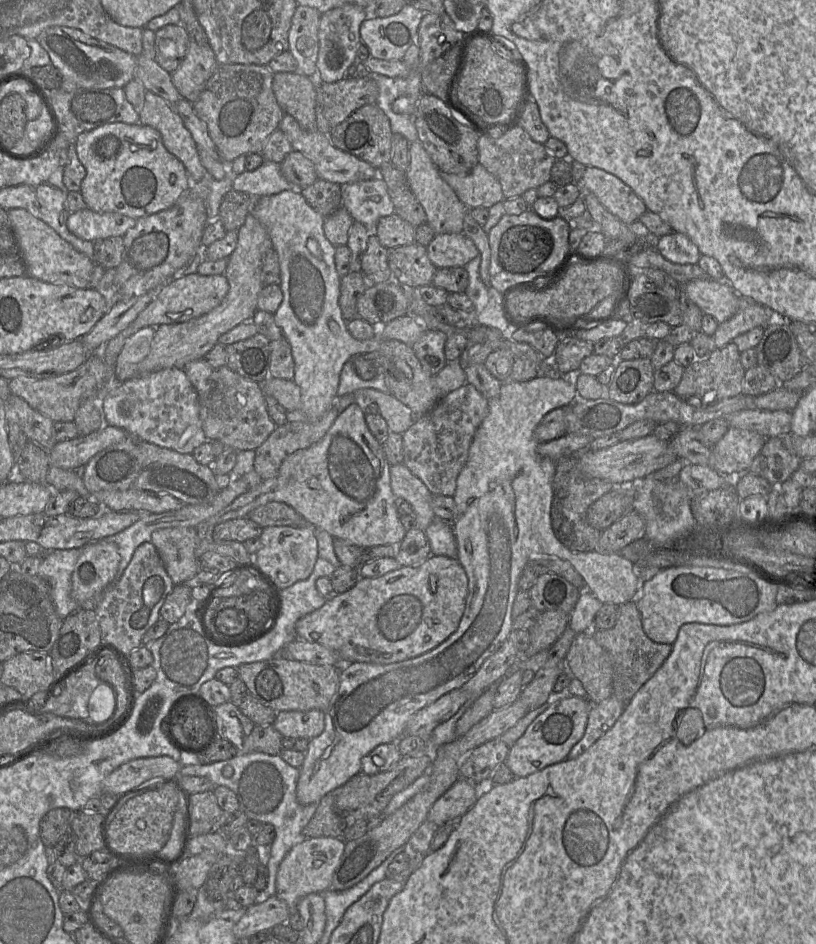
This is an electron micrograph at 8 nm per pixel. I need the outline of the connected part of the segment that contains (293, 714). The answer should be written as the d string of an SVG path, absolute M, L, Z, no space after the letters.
M318 709L281 711L276 713L272 725L283 738L306 738L310 741L324 730L325 712Z

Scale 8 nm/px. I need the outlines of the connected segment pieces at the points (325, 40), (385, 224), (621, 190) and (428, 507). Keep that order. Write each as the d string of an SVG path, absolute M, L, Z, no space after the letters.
M354 4L343 5L321 15L317 69L322 83L335 83L345 78L345 71L357 60L357 51L362 44L360 26L367 18L368 11Z
M394 212L380 218L372 232L383 247L393 249L414 243L415 228Z
M572 162L573 182L579 189L580 196L582 193L593 193L600 203L613 215L619 218L625 224L631 224L638 220L639 217L647 211L645 203L640 197L621 179L608 173L600 168L591 167Z
M403 463L390 466L389 471L393 494L410 503L416 528L425 532L436 517L432 509L433 494Z

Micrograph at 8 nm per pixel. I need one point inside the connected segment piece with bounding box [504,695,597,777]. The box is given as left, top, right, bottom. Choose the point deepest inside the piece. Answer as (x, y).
(548, 739)

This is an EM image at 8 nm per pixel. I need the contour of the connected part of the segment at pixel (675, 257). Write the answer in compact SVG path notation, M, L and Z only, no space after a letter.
M674 231L659 237L655 249L675 264L697 264L701 256L698 246L687 235Z

